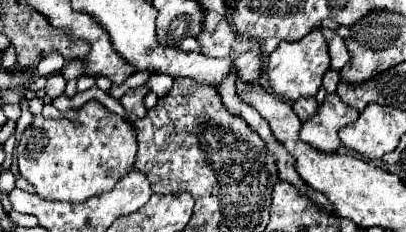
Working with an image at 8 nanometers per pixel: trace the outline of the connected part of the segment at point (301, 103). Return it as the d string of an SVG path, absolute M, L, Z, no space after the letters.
M315 98L313 100L297 100L293 104L293 110L295 110L295 114L299 116L301 122L307 122L309 118L313 118L317 114L317 108L319 108L319 104L317 104Z

